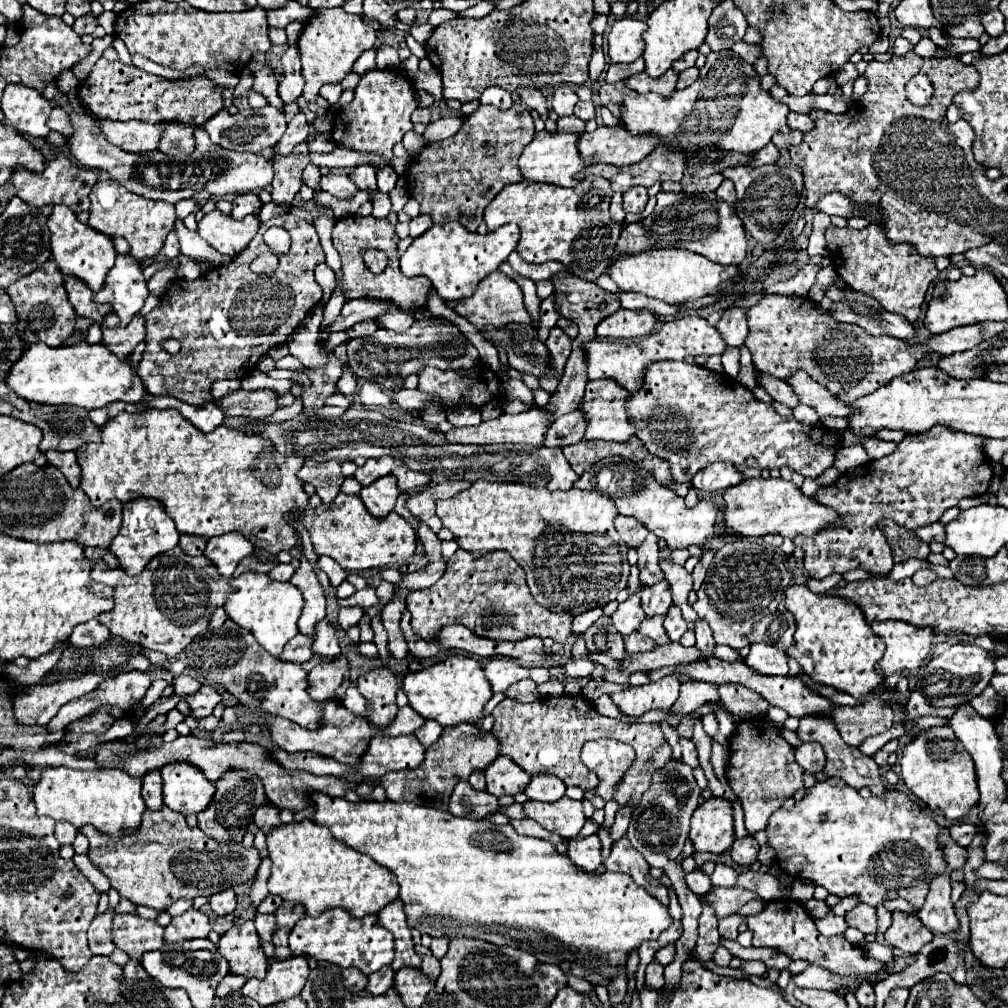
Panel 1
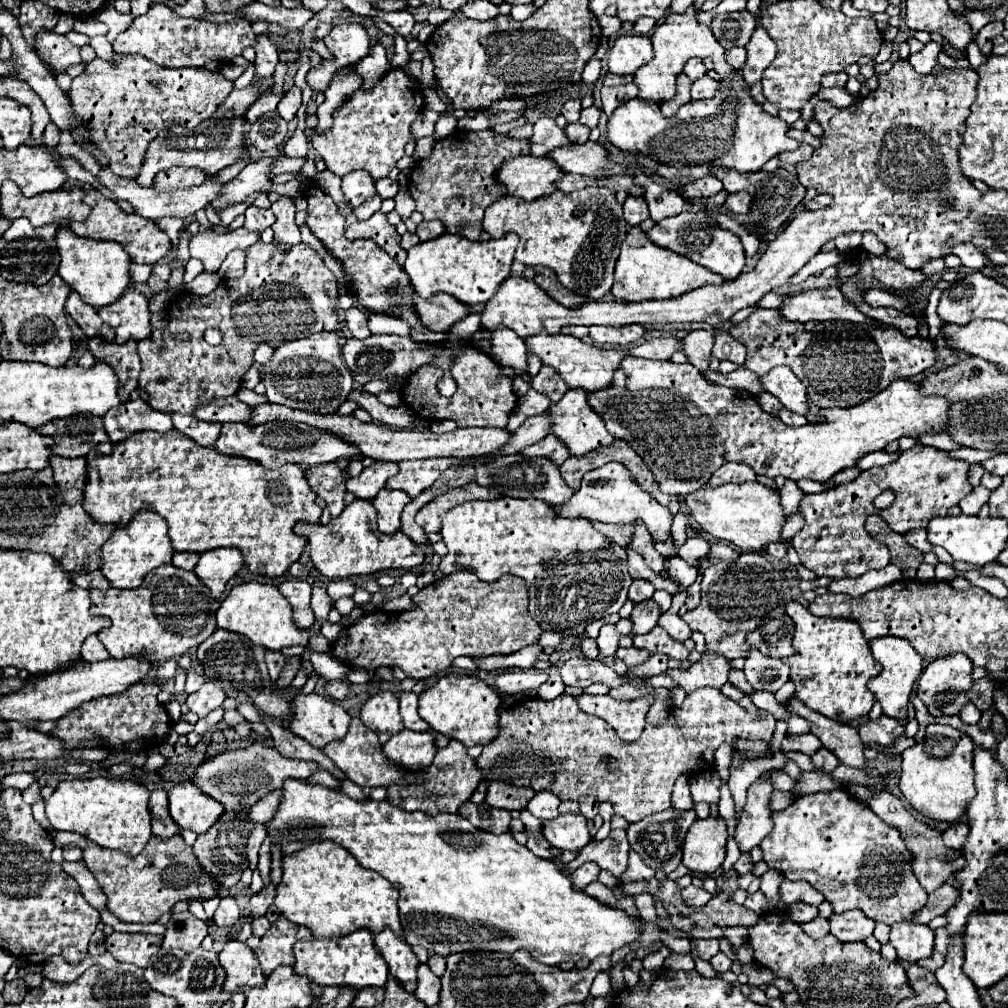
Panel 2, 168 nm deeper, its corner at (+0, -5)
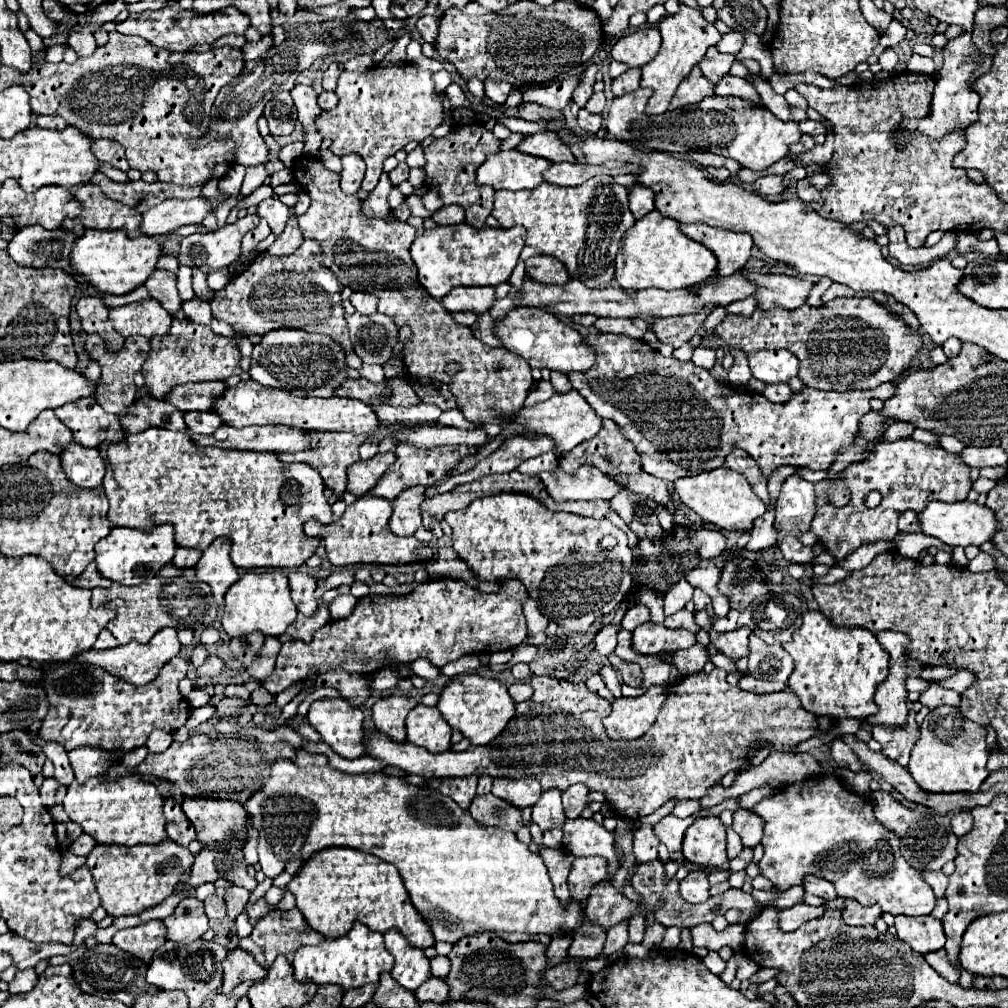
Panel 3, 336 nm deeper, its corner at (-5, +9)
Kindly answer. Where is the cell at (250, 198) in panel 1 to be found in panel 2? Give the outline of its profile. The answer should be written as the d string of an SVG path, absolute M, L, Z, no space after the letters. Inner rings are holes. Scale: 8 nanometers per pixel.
M249 206L247 212L245 212L245 228L247 230L257 230L257 232L263 232L265 228L273 226L275 222L275 216L271 210L263 210L263 208L257 208L257 206Z

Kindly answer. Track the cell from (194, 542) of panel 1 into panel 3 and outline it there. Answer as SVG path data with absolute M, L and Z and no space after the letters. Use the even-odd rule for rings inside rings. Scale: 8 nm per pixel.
M178 546L172 562L174 562L178 568L190 568L190 566L194 566L194 564L200 560L200 556L202 556L202 552L200 552L198 548Z

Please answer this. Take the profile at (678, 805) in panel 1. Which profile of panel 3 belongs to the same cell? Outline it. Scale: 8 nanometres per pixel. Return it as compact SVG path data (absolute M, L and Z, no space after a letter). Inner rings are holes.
M666 814L656 826L654 826L654 834L658 836L658 840L668 848L668 852L680 852L682 850L682 840L684 840L684 832L686 828L696 820L696 816L688 816L688 818L678 818L674 814Z

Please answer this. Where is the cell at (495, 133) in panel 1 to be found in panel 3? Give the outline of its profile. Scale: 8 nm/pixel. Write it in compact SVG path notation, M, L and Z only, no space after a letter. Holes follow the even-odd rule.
M472 122L472 124L456 124L450 134L444 138L436 138L430 146L424 148L424 158L426 158L426 182L424 186L428 190L436 190L440 200L444 204L458 204L466 212L466 222L484 228L484 220L492 212L492 200L494 200L494 188L492 186L478 186L476 182L476 170L478 166L486 160L488 154L500 152L502 140L498 140L482 122Z

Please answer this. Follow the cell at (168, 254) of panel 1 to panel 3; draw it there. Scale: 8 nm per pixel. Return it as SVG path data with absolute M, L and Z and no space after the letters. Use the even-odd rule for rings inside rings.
M156 269L144 286L148 288L150 296L156 298L170 314L180 310L182 300L176 292L176 274L168 270Z

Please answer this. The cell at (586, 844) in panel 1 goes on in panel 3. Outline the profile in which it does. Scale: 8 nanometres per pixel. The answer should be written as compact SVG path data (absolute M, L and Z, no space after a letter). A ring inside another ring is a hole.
M602 856L576 858L568 876L568 888L572 898L588 898L590 888L608 876L608 862Z

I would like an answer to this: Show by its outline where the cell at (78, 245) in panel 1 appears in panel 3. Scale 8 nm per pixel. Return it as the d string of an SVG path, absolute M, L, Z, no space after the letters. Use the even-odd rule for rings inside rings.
M84 230L82 236L76 238L70 264L76 276L84 278L92 288L104 294L128 294L136 286L142 286L146 278L154 272L156 260L160 256L160 246L154 238L140 236L140 240L130 240L126 232L112 230Z

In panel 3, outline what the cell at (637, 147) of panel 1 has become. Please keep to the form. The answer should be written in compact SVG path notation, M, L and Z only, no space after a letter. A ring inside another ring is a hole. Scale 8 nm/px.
M556 132L532 134L518 146L518 150L532 156L544 156L552 162L578 162L568 144Z

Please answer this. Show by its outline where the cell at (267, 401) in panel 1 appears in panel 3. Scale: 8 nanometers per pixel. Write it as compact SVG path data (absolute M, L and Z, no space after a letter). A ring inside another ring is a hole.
M192 382L192 384L182 384L180 388L174 388L168 394L168 402L176 404L182 412L190 410L210 410L214 402L226 392L224 382Z

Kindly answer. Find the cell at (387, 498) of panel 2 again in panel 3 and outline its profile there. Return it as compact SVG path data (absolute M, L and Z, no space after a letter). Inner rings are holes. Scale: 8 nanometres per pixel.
M412 486L406 488L404 492L400 492L400 496L396 496L396 500L392 500L392 518L390 518L390 528L394 534L398 536L410 536L414 534L420 524L420 504L424 500L424 490L420 486Z

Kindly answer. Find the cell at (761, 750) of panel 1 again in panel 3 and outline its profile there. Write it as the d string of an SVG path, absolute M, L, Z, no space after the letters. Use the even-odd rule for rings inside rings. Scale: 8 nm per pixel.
M746 808L736 810L732 828L738 832L738 836L742 838L742 844L748 848L754 848L762 840L764 824L762 824L762 818L752 810L746 810Z

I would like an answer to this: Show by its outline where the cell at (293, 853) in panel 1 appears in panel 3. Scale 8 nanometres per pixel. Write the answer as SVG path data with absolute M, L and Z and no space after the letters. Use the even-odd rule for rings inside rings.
M324 848L322 852L316 852L300 866L288 886L272 886L268 890L266 900L270 908L276 908L276 904L286 892L294 894L298 910L304 914L308 924L318 930L324 938L340 938L352 928L356 920L360 920L370 930L382 934L390 928L398 928L406 936L406 940L416 948L434 946L432 932L424 924L424 920L420 920L420 914L412 906L410 896L394 864L378 860L378 856L366 854L362 850Z

